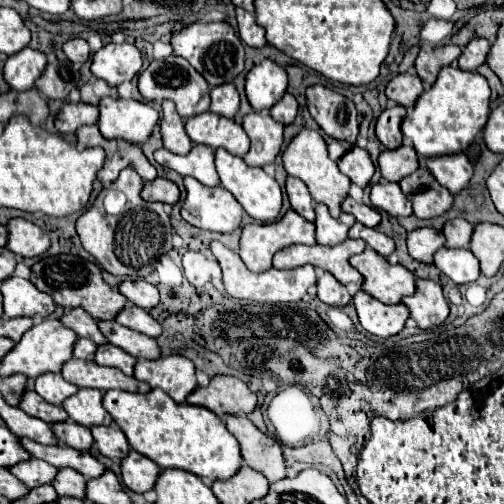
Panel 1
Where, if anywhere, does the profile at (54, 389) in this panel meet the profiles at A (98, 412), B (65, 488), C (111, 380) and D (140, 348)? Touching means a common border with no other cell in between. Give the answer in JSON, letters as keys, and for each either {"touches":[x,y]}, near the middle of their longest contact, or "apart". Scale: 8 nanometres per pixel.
{"A":{"touches":[69,396]},"B":"apart","C":{"touches":[69,381]},"D":"apart"}

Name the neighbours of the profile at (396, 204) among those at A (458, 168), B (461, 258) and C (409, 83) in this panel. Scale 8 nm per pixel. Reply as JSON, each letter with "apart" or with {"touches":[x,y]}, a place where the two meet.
{"A":"apart","B":"apart","C":"apart"}

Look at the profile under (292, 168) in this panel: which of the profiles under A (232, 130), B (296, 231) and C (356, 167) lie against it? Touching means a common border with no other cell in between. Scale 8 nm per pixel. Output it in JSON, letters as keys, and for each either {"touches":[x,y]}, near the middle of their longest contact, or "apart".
{"A":"apart","B":"apart","C":{"touches":[343,173]}}

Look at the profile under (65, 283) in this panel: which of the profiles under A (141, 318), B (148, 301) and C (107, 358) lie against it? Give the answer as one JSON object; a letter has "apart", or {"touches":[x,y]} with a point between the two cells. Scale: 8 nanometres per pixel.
{"A":{"touches":[119,310]},"B":{"touches":[123,295]},"C":"apart"}

